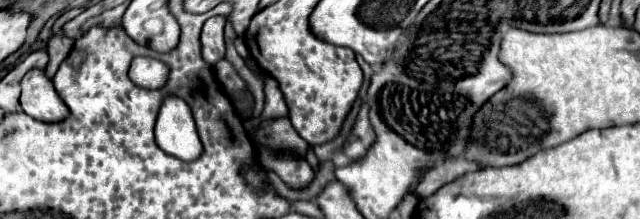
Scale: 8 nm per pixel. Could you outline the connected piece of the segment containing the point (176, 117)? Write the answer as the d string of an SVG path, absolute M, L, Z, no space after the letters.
M176 95L164 97L156 119L156 143L182 161L196 161L204 153L192 111L184 99Z

